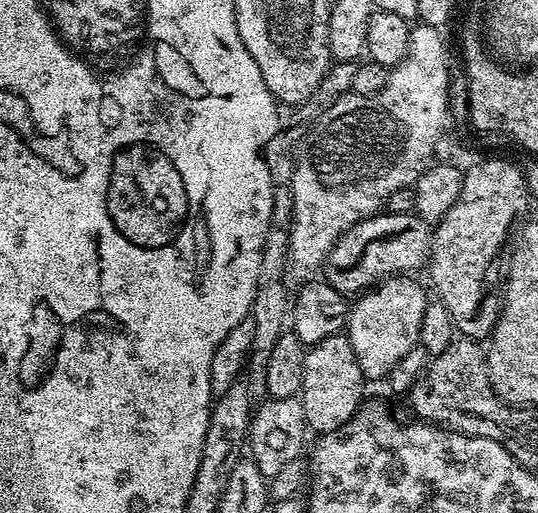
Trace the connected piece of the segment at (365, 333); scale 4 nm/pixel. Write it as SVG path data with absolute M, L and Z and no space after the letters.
M409 275L386 277L376 287L365 290L350 304L347 336L351 351L370 382L388 378L389 373L421 340L421 324L427 294L426 286Z

